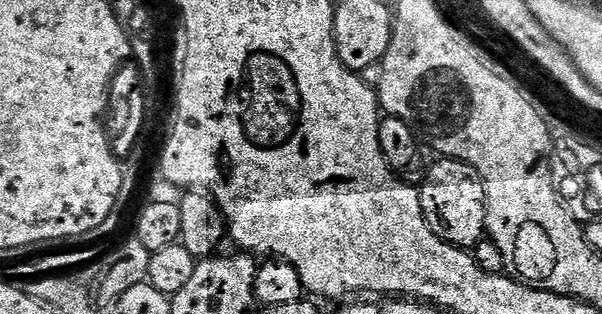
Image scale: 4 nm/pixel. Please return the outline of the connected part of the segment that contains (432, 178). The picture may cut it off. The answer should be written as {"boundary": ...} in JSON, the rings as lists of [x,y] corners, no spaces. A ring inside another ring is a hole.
{"boundary":[[[451,158],[437,159],[437,164],[428,172],[424,184],[419,185],[420,205],[424,211],[426,222],[438,238],[455,248],[475,249],[485,239],[486,214],[488,207],[484,201],[484,183],[478,170],[471,168],[466,162]]]}

